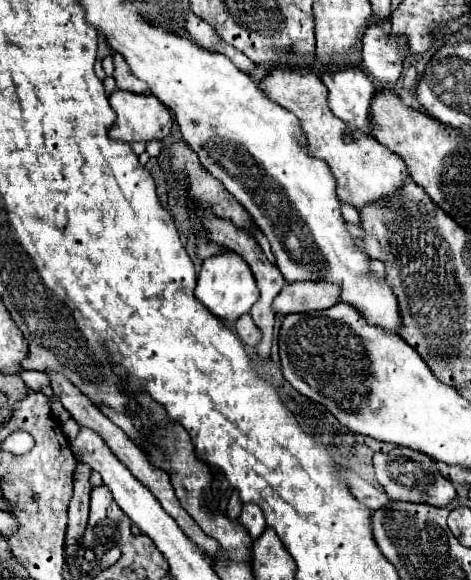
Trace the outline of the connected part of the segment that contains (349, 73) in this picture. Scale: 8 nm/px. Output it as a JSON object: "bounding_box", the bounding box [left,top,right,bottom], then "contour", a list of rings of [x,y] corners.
{"bounding_box":[321,68,375,132],"contour":[[[345,68],[337,72],[325,72],[321,76],[329,90],[329,106],[335,116],[347,124],[369,132],[369,108],[375,94],[373,80],[359,68]]]}

